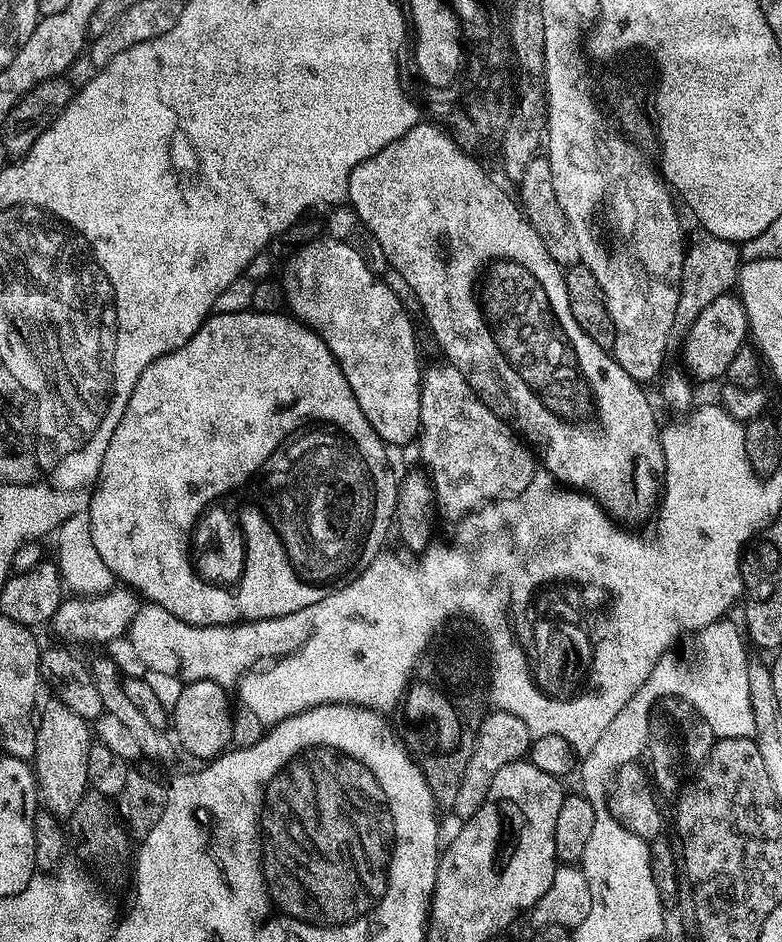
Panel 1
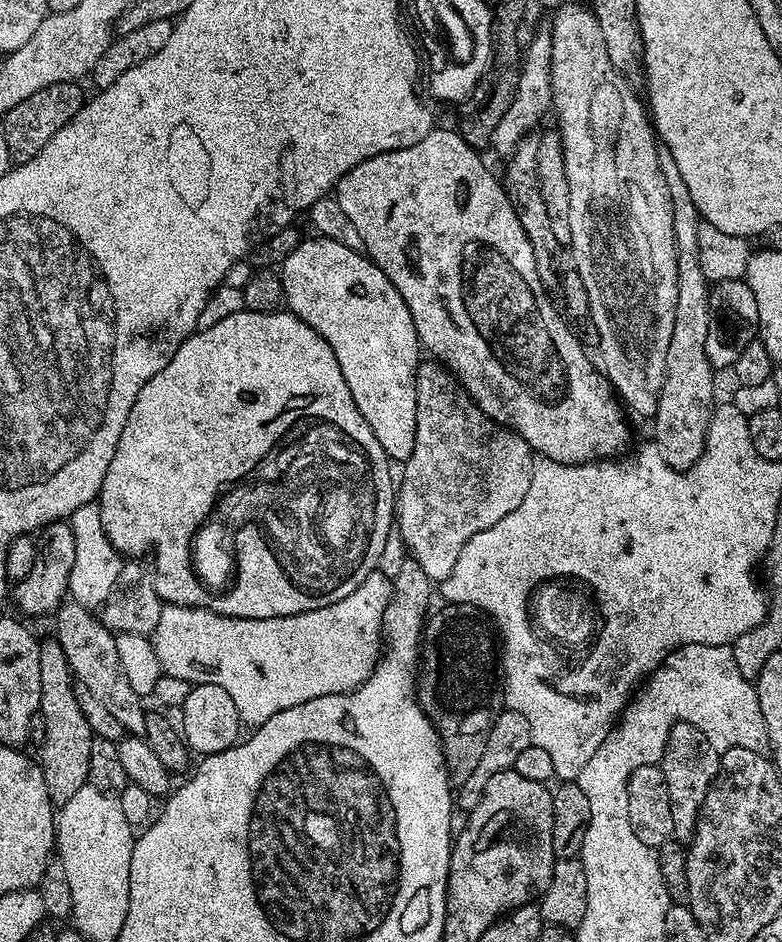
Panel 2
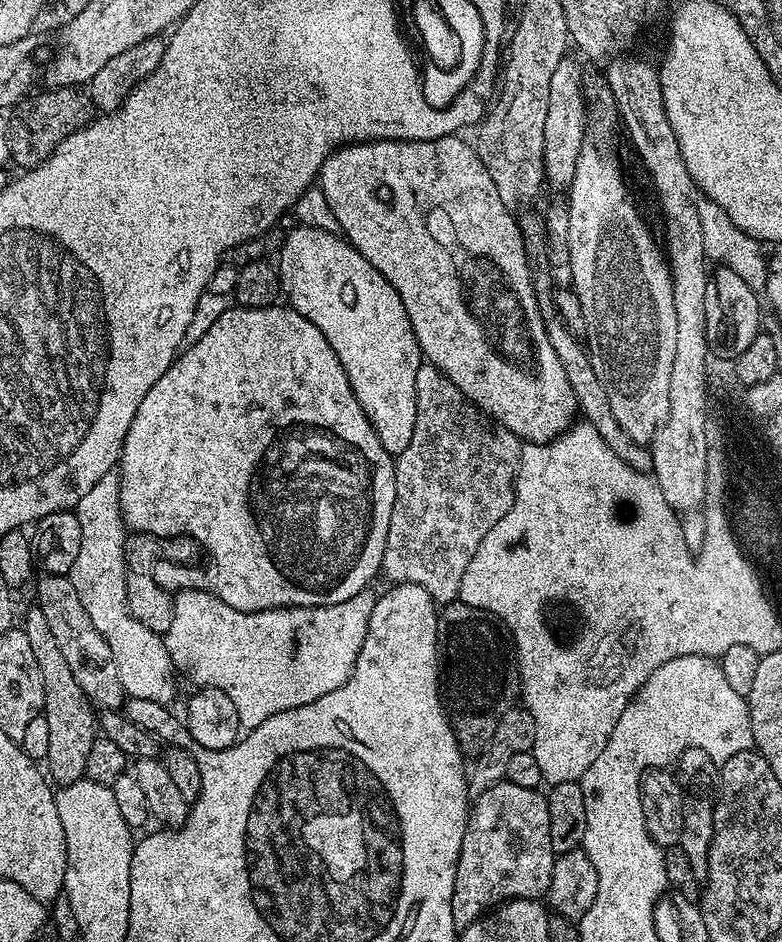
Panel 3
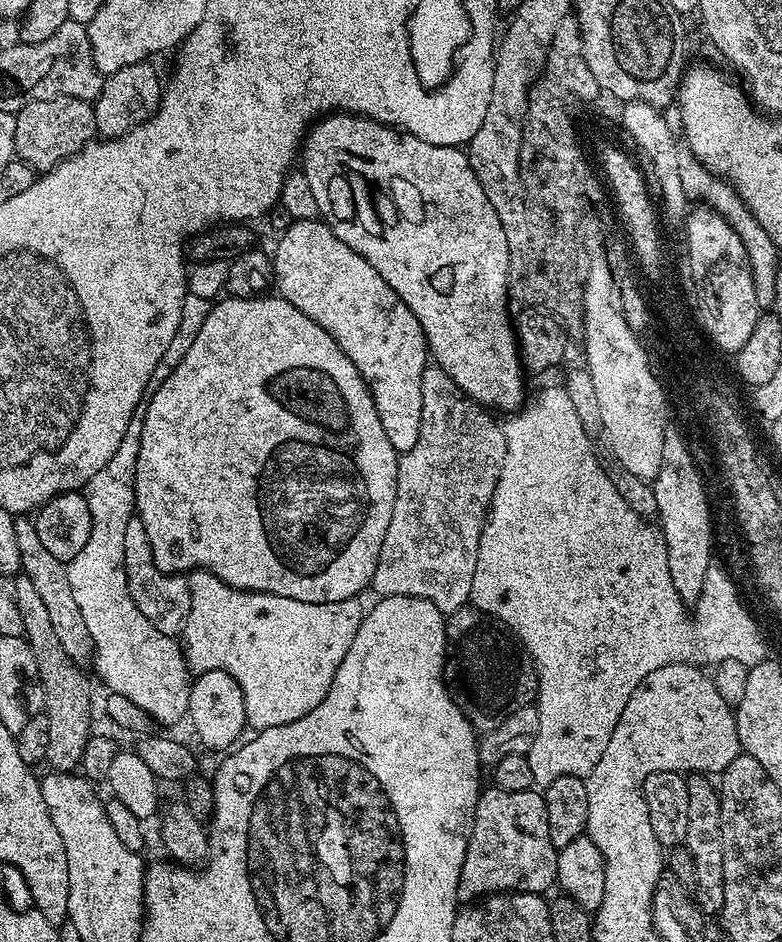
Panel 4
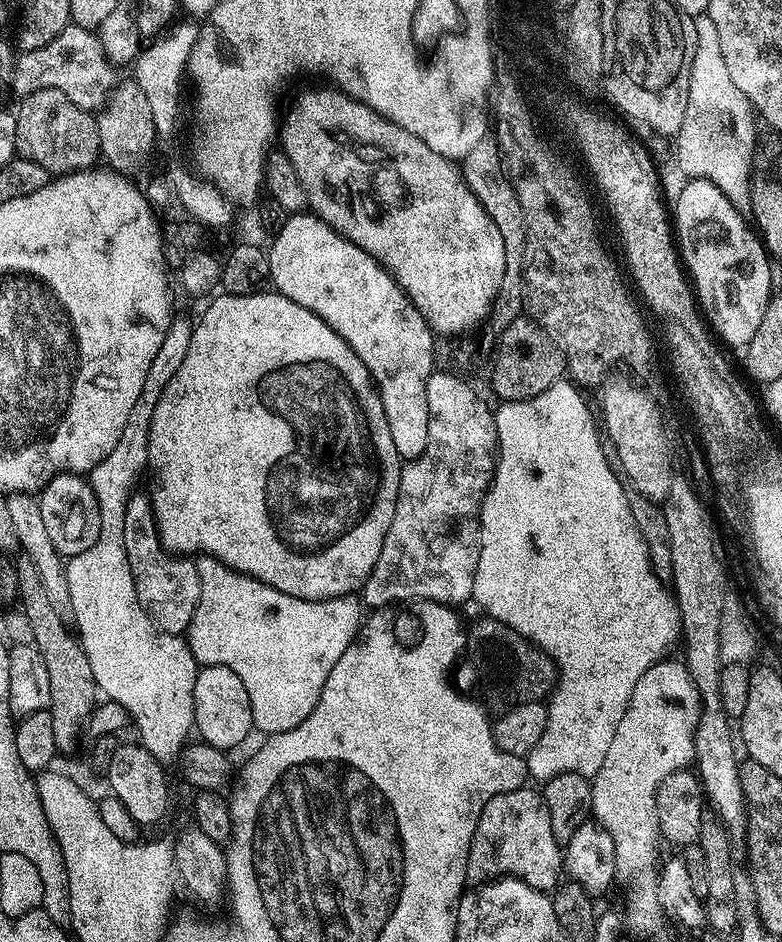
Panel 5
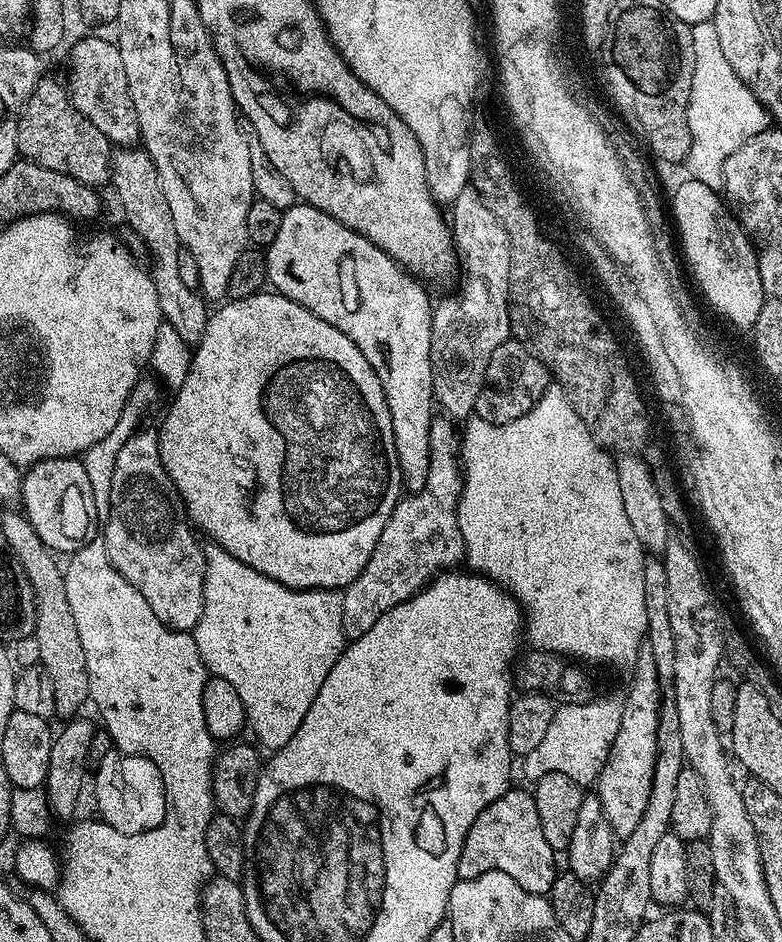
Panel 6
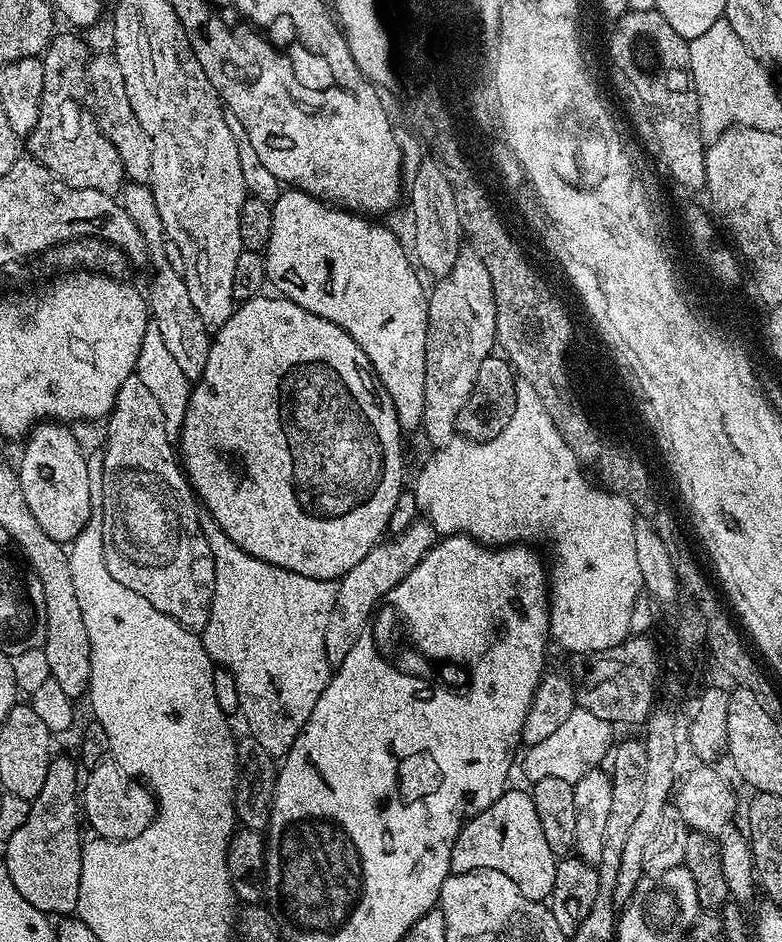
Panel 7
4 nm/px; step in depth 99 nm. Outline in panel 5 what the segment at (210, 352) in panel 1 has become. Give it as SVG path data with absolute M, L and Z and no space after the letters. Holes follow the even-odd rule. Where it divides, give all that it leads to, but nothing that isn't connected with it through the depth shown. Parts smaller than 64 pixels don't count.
M261 290L249 296L230 296L220 294L220 297L205 310L200 316L200 321L195 321L192 337L190 338L190 350L186 350L186 358L182 358L182 366L178 366L178 374L170 378L166 390L162 390L162 398L158 398L158 406L154 406L154 418L150 422L150 446L148 447L147 471L152 472L152 508L156 514L156 528L159 530L160 540L164 547L173 554L203 554L213 556L218 562L236 572L246 574L274 590L282 590L282 594L290 594L294 598L303 600L329 600L339 596L350 596L359 593L363 589L370 570L374 570L374 562L378 562L378 554L382 554L382 542L386 538L386 530L390 530L390 518L394 518L394 506L398 498L398 486L400 485L400 470L402 461L398 450L394 450L394 438L390 438L390 425L386 422L386 410L382 406L380 389L372 382L372 375L366 370L362 358L350 350L350 346L318 314L306 310L306 306L298 306L298 302L290 302L280 292L275 290Z

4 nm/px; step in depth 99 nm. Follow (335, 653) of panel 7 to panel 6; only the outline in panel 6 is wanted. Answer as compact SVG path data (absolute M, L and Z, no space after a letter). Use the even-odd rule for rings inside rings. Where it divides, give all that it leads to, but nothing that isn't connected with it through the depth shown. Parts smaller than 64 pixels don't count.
M437 415L430 426L430 475L426 478L426 486L417 492L401 495L378 538L378 546L374 546L374 554L370 554L370 562L366 562L362 574L358 574L358 578L354 578L354 582L343 589L342 630L349 641L362 638L362 634L366 634L366 630L370 630L370 626L374 626L374 622L378 622L378 618L382 618L388 610L406 602L428 587L437 574L455 569L459 565L456 563L464 560L462 530L458 530L456 517L460 491L464 489L461 443L462 436L457 425L447 415Z

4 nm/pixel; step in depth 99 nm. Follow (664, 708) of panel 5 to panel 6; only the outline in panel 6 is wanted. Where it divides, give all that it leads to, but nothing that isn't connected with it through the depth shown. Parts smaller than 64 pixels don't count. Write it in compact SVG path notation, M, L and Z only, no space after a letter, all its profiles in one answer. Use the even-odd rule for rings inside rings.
M647 650L641 651L634 665L636 673L628 688L628 697L623 697L622 726L618 726L618 738L608 752L606 766L594 785L594 794L602 802L602 810L617 837L625 838L633 833L646 809L650 798L651 778L655 770L656 735L658 734L659 710L662 689L654 658Z

